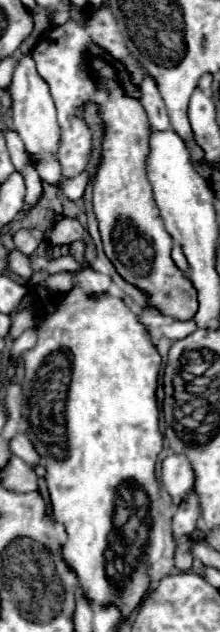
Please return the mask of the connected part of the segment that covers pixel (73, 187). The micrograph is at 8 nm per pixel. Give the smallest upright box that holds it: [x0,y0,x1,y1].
[59,173,89,201]

